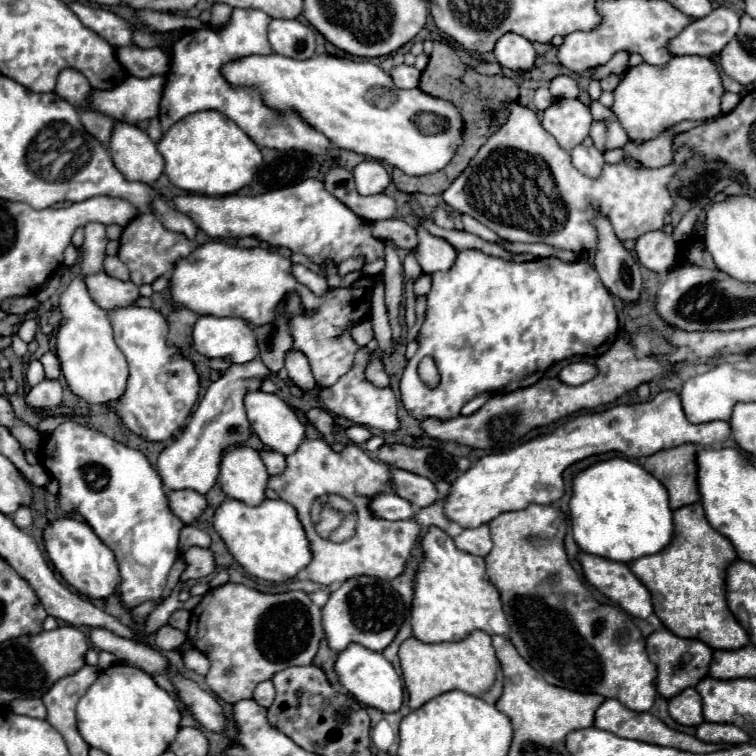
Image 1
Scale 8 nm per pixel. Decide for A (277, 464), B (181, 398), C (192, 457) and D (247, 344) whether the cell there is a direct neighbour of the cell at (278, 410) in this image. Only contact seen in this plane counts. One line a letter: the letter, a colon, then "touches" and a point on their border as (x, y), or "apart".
A: touches (278, 451)
B: apart
C: touches (244, 407)
D: apart

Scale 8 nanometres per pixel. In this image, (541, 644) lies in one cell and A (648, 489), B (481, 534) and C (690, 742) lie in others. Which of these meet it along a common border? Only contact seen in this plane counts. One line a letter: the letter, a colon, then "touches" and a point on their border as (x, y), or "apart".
A: touches (567, 521)
B: touches (491, 541)
C: touches (627, 707)

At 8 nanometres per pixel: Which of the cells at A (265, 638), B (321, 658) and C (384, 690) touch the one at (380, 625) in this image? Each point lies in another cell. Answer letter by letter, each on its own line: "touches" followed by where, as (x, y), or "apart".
A: touches (321, 624)
B: touches (329, 646)
C: touches (360, 644)

